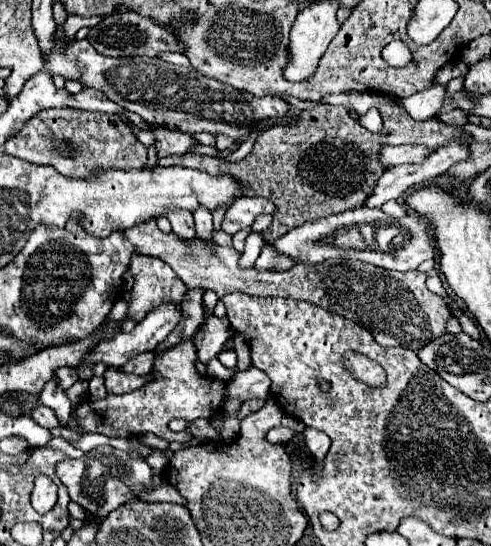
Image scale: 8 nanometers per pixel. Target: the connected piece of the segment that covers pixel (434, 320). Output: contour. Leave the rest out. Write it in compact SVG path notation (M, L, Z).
M156 219L138 223L124 233L138 253L148 253L150 257L166 261L188 289L212 289L219 299L213 314L219 318L226 316L222 295L232 291L244 291L258 297L304 299L356 321L368 329L382 347L406 347L418 353L430 339L446 333L446 323L452 317L444 299L428 291L428 275L420 271L384 271L358 261L324 261L320 265L294 265L286 271L260 271L256 267L240 267L242 253L234 247L222 247L216 243L210 245L198 237L184 241L174 233L164 235L158 229Z

